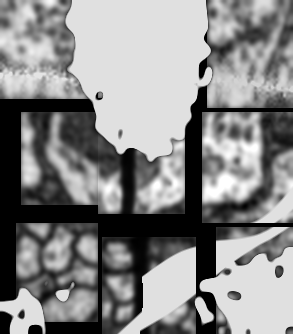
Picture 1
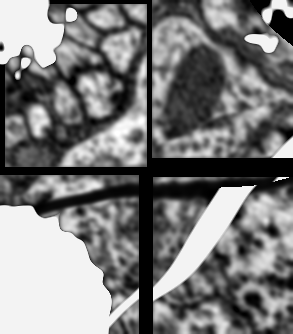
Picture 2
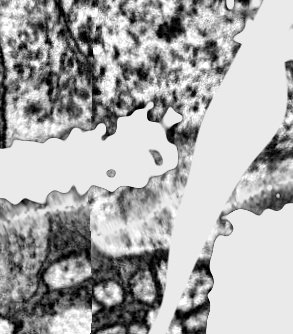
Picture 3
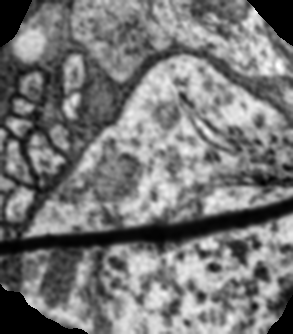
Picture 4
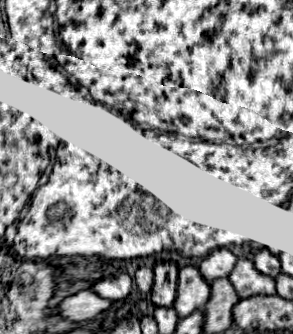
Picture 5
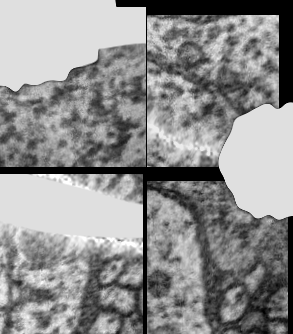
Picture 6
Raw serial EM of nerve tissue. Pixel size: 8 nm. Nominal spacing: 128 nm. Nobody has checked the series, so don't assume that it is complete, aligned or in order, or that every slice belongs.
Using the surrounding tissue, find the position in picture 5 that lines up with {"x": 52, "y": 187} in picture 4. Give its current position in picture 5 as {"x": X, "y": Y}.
{"x": 180, "y": 252}

